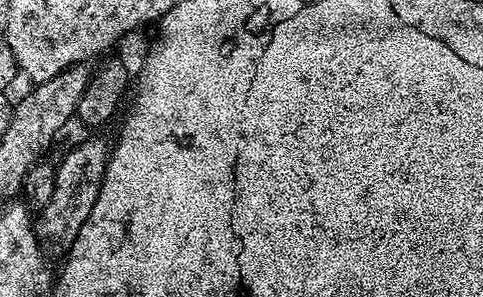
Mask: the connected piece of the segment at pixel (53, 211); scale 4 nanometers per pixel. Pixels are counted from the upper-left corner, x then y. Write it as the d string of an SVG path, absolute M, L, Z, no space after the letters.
M91 134L88 140L83 140L76 148L69 149L64 154L63 161L55 164L53 195L37 212L37 235L40 241L52 240L55 244L69 246L77 238L81 226L85 226L99 197L113 147L110 139L107 141L99 135L103 134Z

